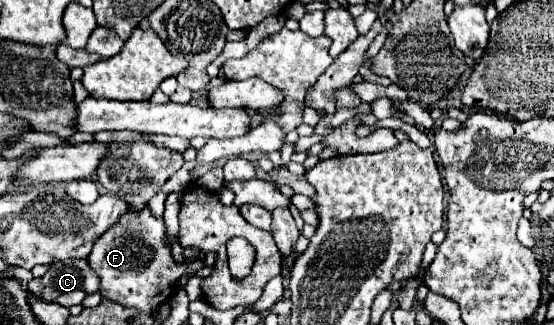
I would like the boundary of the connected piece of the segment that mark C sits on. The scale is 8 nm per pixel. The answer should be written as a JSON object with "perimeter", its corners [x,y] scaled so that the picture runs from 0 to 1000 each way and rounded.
{"perimeter":[[[157,800],[96,806],[78,855],[63,855],[49,886],[78,923],[96,923],[117,948],[146,935],[153,911],[175,898],[179,849],[164,831]]]}

